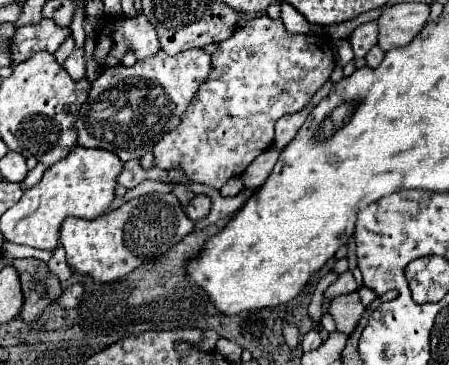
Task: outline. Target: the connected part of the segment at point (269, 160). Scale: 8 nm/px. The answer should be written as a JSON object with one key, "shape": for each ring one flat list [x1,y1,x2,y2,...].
{"shape":[[268,147,262,155,258,155,258,159,250,163,250,167,246,167,246,171,240,177,244,181,244,189,260,187,270,175,272,167,276,165,276,159,278,159,278,151,274,147]]}

